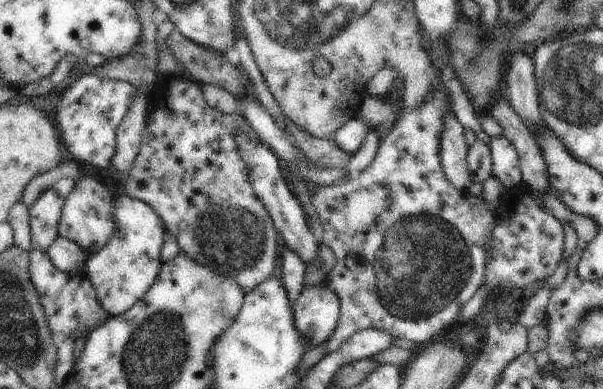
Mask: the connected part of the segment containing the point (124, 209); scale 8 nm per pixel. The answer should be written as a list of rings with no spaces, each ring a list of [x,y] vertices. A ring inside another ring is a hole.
[[[129,197],[118,198],[114,217],[116,231],[113,237],[102,250],[88,255],[82,275],[93,284],[100,304],[109,315],[118,316],[131,309],[154,284],[163,264],[160,255],[167,229],[150,205]]]

